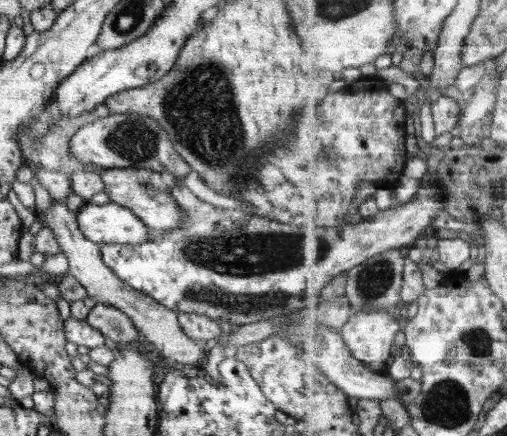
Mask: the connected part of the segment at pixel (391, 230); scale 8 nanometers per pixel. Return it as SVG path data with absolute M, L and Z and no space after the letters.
M436 173L435 179L429 179L429 177L425 175L421 178L421 193L419 193L419 196L417 196L413 202L409 202L408 204L395 203L391 209L385 210L384 212L381 211L375 216L365 219L365 221L360 224L349 223L345 226L327 228L323 226L289 226L289 224L279 224L279 222L261 218L260 216L244 214L242 211L224 210L221 207L215 207L207 202L201 201L194 193L191 193L187 187L173 184L170 180L169 192L171 192L171 198L175 198L175 202L179 204L179 210L181 210L181 216L183 216L183 219L181 219L181 227L169 231L167 234L161 234L161 236L155 237L153 240L144 242L141 245L103 245L101 246L101 259L103 259L103 263L105 263L111 271L114 271L115 275L123 280L123 282L131 286L131 288L145 293L168 309L174 310L177 313L184 312L207 315L212 319L223 319L225 322L231 322L231 324L237 326L250 324L251 322L261 322L267 318L278 318L279 316L285 316L287 313L297 312L297 310L308 309L309 307L319 307L320 303L324 300L324 289L335 277L348 273L356 267L362 266L368 259L373 259L375 256L387 253L389 250L404 250L410 247L414 242L422 238L427 228L433 227L435 218L440 215L443 210L448 210L447 202L450 201L447 199L447 191L443 191L439 174Z

